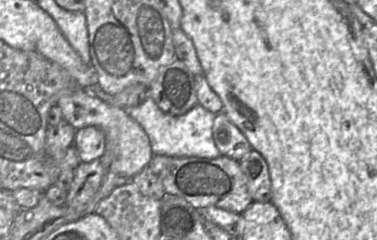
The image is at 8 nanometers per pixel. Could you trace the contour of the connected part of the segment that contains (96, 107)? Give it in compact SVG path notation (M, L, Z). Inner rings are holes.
M83 88L61 96L56 105L61 109L63 119L76 130L95 126L103 131L106 147L100 160L105 168L105 174L111 165L111 169L120 176L132 179L148 166L154 155L148 135L125 109L105 102ZM111 159L113 159L112 163Z

